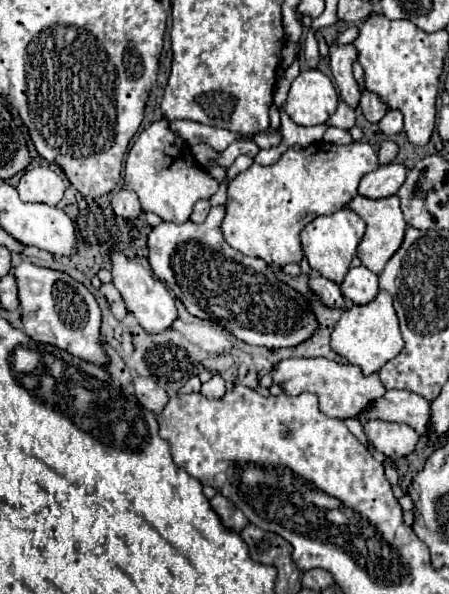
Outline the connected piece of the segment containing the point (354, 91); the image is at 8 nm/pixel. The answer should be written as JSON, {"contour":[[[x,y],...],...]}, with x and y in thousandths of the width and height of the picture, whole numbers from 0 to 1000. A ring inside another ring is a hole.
{"contour":[[[739,74],[735,77],[735,118],[744,128],[744,141],[757,155],[757,165],[775,178],[797,182],[802,152],[797,152],[797,141],[784,128],[784,104],[788,101],[793,101],[793,84],[784,74],[775,74],[775,77]]]}

